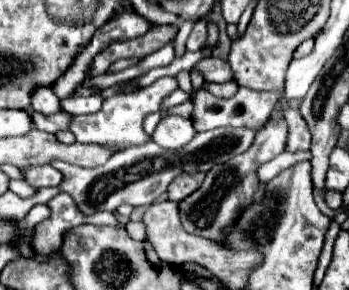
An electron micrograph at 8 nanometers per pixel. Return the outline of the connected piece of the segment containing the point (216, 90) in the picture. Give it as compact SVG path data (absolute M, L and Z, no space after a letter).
M224 82L224 84L204 84L204 88L208 92L212 92L218 98L230 98L234 94L234 90L238 90L236 82Z

